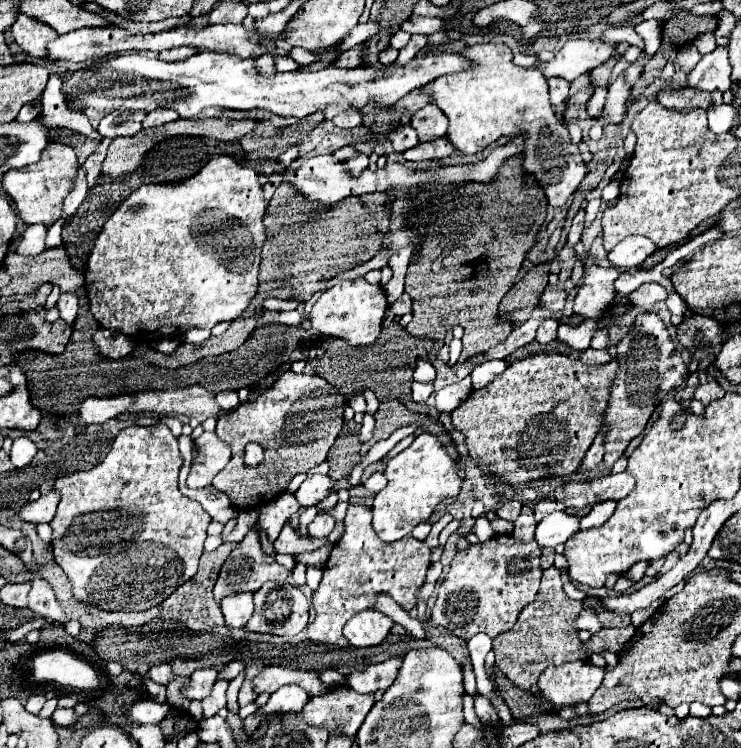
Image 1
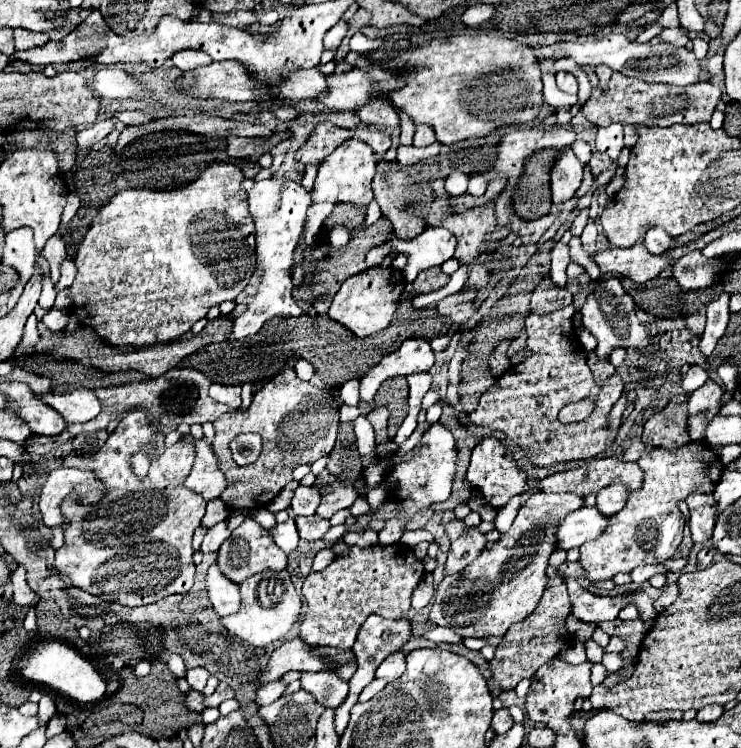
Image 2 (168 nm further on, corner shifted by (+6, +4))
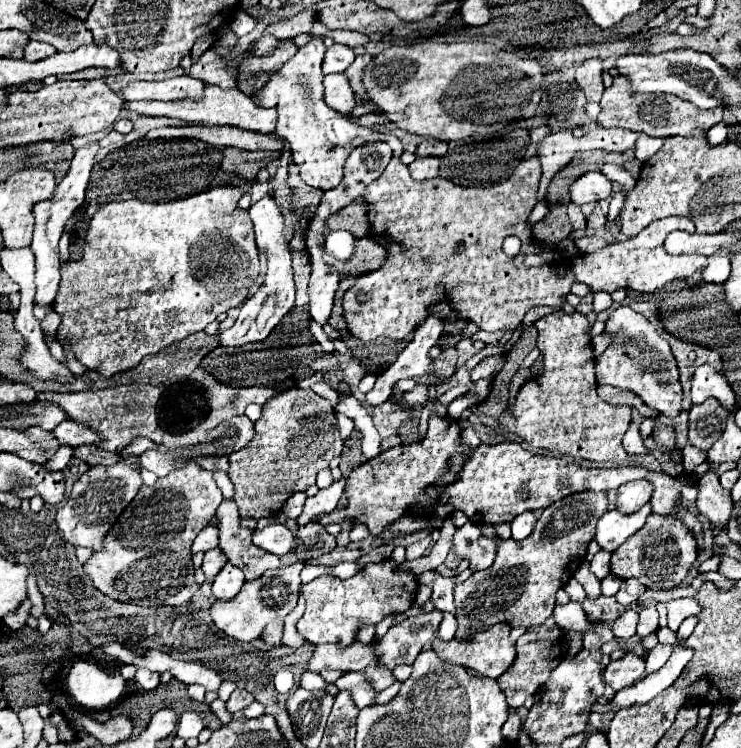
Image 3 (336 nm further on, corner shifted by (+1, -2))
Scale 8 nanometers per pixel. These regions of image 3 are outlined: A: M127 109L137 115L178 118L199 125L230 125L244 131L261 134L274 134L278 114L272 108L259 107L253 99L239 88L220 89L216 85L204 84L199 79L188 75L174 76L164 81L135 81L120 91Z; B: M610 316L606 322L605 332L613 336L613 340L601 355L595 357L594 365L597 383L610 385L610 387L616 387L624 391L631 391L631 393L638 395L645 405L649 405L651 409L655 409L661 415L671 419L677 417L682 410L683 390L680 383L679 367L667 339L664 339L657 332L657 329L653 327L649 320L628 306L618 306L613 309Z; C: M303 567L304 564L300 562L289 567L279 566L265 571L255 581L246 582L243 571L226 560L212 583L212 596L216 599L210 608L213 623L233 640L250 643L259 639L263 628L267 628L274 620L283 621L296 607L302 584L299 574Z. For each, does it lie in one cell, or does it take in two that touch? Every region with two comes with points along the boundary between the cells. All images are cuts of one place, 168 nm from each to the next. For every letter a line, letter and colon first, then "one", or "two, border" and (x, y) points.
A: two, border (206, 84), (202, 94), (197, 99), (186, 97), (179, 100), (142, 99), (127, 102)
B: one
C: two, border (245, 581), (230, 599), (216, 600)

